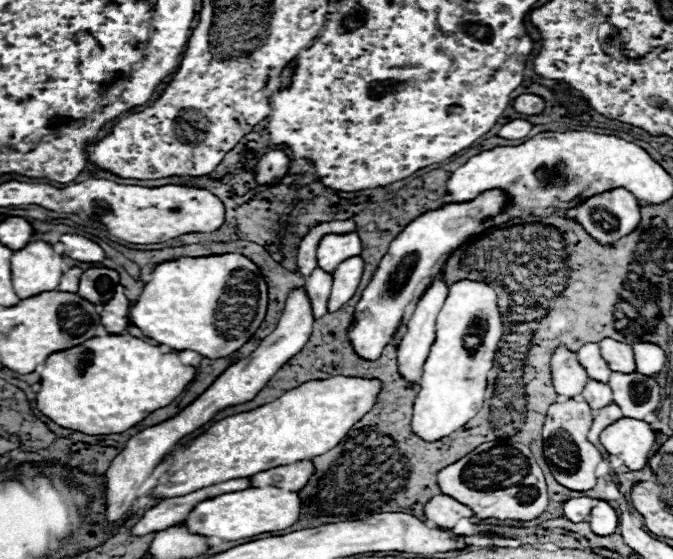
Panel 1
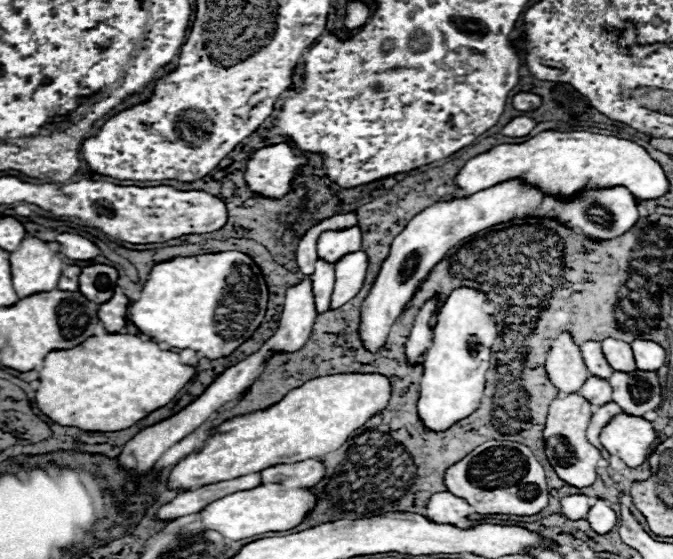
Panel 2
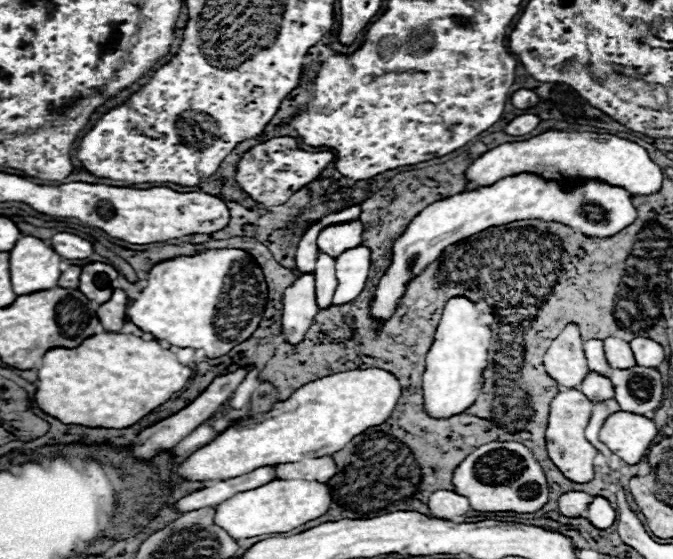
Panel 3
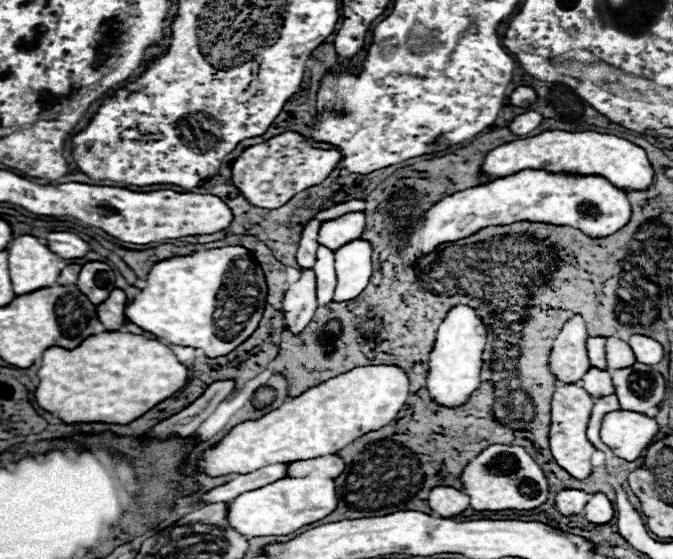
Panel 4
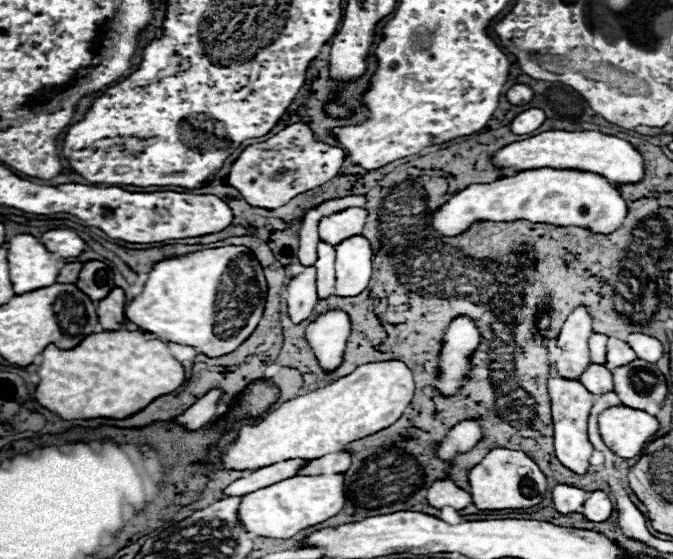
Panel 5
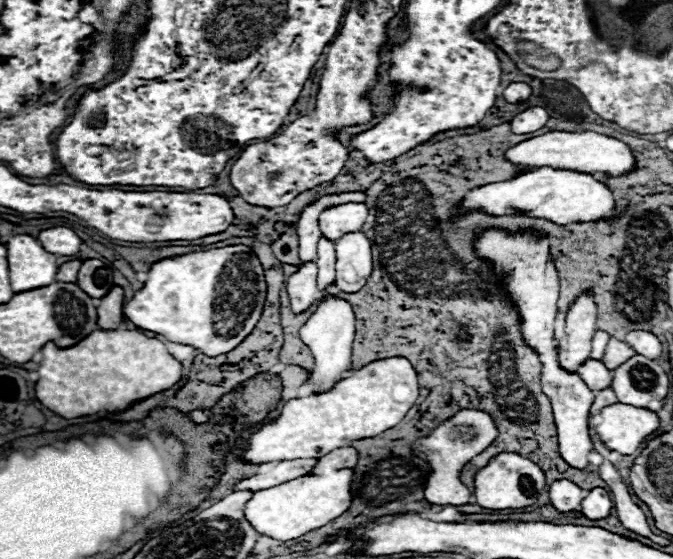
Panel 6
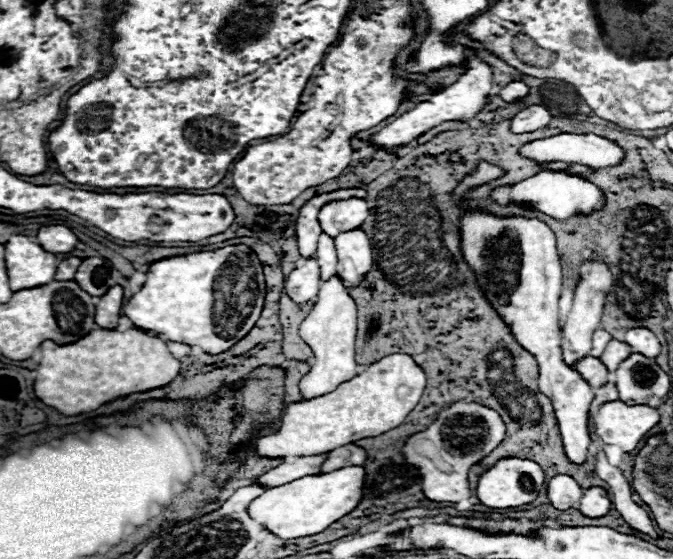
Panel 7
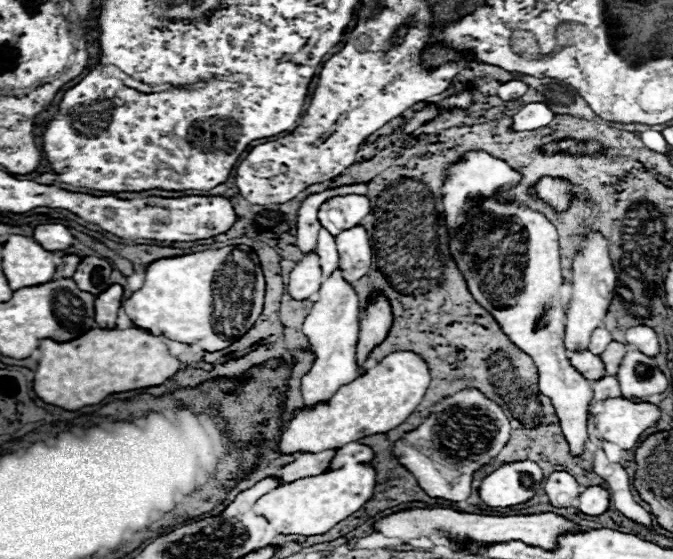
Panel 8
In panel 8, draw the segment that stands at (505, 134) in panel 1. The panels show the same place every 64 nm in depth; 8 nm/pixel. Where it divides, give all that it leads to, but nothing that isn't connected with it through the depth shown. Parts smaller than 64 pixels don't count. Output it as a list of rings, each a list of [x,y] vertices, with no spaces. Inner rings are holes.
[[[530,102],[526,104],[518,114],[514,114],[514,122],[512,122],[512,130],[536,130],[542,128],[546,124],[550,124],[554,118],[554,112],[542,104],[542,102]]]

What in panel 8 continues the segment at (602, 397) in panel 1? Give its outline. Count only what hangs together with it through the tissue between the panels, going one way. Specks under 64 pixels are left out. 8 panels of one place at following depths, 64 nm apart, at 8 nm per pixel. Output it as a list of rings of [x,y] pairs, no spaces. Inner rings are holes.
[[[584,350],[584,352],[576,352],[570,356],[570,364],[586,378],[586,380],[600,380],[600,376],[606,376],[604,364],[600,360],[600,356]]]

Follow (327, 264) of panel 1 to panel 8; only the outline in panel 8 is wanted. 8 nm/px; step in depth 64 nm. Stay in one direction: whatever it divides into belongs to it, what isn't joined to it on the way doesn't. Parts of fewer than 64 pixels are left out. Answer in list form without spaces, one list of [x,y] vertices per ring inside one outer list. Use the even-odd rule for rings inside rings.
[[[348,194],[348,196],[336,196],[326,200],[320,206],[318,220],[322,228],[326,228],[328,232],[332,232],[332,236],[336,236],[342,230],[360,224],[368,212],[370,212],[370,200],[366,196]]]

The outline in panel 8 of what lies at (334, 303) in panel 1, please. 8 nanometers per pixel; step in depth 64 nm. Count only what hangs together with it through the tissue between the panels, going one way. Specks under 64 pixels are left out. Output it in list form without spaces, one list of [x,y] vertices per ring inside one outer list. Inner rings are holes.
[[[356,226],[350,230],[344,230],[336,236],[336,246],[338,246],[338,268],[342,270],[344,280],[348,284],[354,284],[364,276],[372,264],[372,246],[368,240],[368,234],[364,226]]]

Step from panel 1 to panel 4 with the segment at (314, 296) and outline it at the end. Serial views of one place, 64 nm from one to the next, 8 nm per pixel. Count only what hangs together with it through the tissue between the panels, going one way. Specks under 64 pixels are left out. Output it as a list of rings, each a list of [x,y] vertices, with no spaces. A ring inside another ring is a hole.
[[[320,246],[318,248],[318,260],[312,268],[316,272],[316,296],[318,304],[324,306],[332,302],[334,288],[336,288],[336,270],[334,270],[334,252]]]

